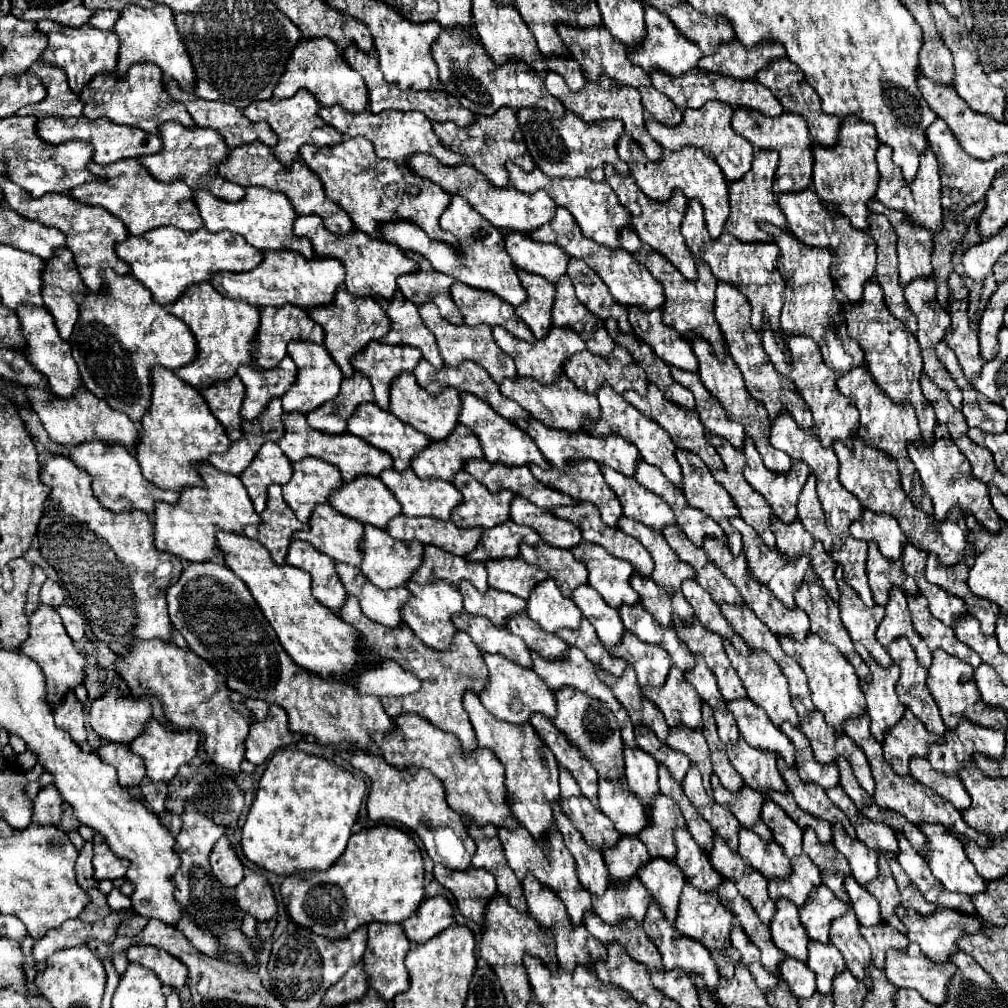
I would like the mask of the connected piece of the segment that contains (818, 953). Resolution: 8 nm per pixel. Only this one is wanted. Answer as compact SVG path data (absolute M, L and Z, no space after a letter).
M809 941L809 969L817 975L817 991L819 993L833 993L833 981L837 973L841 973L847 965L841 953L837 953L835 945L817 945L817 941Z

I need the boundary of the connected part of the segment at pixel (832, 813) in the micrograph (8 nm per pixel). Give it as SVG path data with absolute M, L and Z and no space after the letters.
M779 761L779 769L781 769L781 775L783 775L783 779L785 779L791 795L795 797L797 805L799 805L805 813L809 813L809 815L813 815L813 817L819 817L819 819L825 819L825 821L829 821L831 825L833 825L833 823L841 823L841 825L845 827L845 831L847 831L853 839L857 839L857 837L855 837L857 833L853 831L851 821L841 813L841 809L837 809L837 807L829 801L829 797L825 795L823 789L817 789L817 785L805 785L805 783L797 777L797 771L795 771L795 769L787 769L785 765L781 765L781 761Z

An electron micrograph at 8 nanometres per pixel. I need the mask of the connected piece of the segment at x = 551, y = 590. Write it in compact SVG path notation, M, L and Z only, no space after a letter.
M553 579L539 585L527 601L529 617L545 631L557 633L559 629L577 629L581 625L581 611L571 599L563 597Z

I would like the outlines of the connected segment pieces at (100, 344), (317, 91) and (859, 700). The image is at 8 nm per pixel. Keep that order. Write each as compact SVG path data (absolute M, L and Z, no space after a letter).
M105 273L109 293L87 293L79 297L79 321L73 329L71 349L79 365L83 385L115 411L125 413L131 421L141 423L151 407L151 369L155 365L181 369L197 359L197 341L191 329L157 305L151 291L137 283L133 275L121 277Z
M313 37L309 41L301 39L301 45L293 49L293 57L289 59L285 77L281 77L273 95L277 99L289 99L299 89L309 89L321 105L339 105L349 113L363 113L369 107L369 93L363 77L345 63L345 59L337 53L337 47L333 45L333 41L329 41L329 37Z
M809 633L805 643L793 641L789 637L779 637L783 651L795 659L801 669L807 675L807 683L809 683L809 691L811 691L811 699L815 703L815 707L825 715L825 721L835 729L835 735L843 735L845 729L845 721L855 721L859 719L867 705L865 705L865 695L863 689L859 685L859 677L855 675L853 665L849 665L849 661L845 661L845 657L829 643L823 643L819 637L815 637L813 633Z

